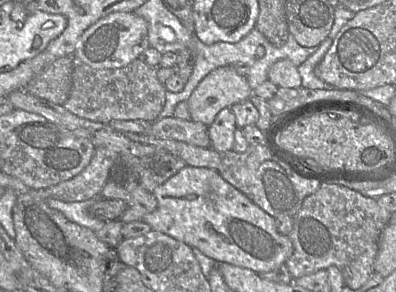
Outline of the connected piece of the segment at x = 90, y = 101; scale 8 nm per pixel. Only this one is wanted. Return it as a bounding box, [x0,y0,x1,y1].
[63,59,166,124]

